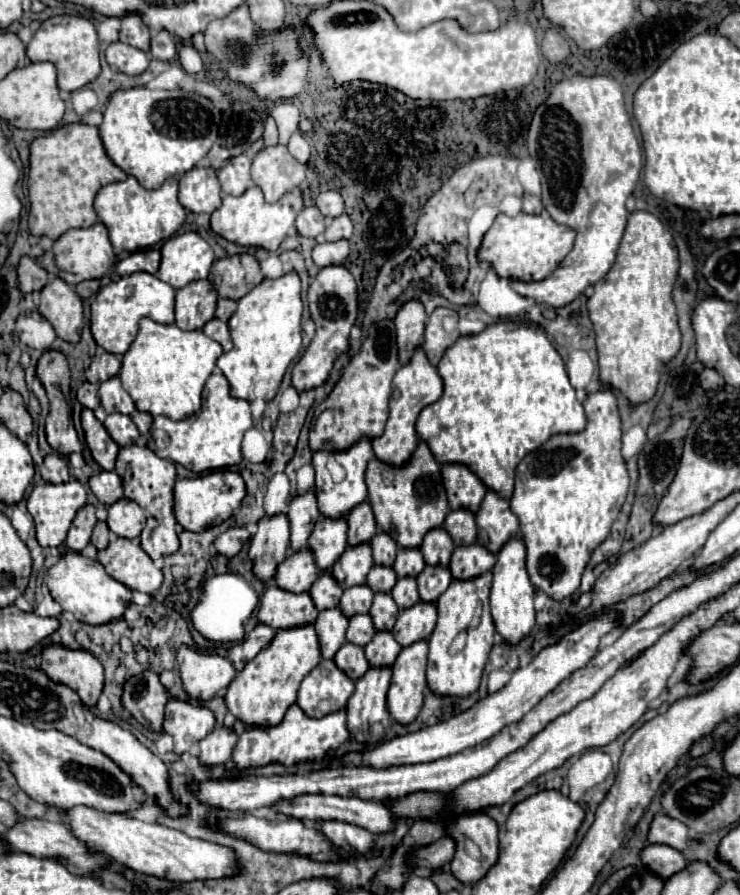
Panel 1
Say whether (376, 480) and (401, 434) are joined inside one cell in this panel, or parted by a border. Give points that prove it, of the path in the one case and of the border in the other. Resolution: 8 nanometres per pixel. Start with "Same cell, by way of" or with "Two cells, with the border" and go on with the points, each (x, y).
Two cells, with the border (374, 456), (377, 459), (384, 460), (385, 463), (402, 466), (402, 464), (406, 463), (406, 460), (410, 459), (414, 448), (417, 448), (420, 440)

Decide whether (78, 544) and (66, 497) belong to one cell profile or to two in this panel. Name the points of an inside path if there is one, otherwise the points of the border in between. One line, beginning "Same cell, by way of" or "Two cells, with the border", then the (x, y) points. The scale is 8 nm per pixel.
Two cells, with the border (64, 545), (65, 539), (67, 538), (70, 526), (72, 525), (73, 519), (75, 518), (77, 511), (81, 509), (81, 507), (84, 507), (86, 503)

